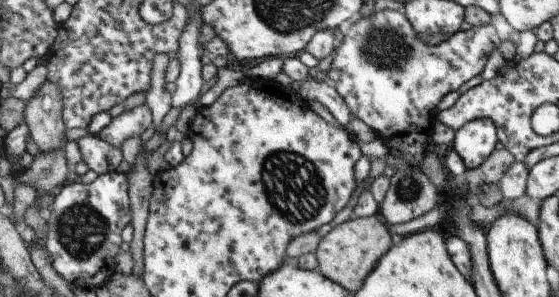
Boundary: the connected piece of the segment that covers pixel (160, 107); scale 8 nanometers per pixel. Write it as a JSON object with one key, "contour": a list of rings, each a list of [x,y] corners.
{"contour":[[[155,54],[151,60],[150,89],[145,95],[144,105],[151,112],[151,122],[155,131],[159,131],[163,116],[171,108],[171,95],[163,89],[165,84],[165,68],[169,59],[166,54]]]}

